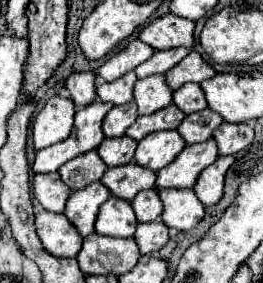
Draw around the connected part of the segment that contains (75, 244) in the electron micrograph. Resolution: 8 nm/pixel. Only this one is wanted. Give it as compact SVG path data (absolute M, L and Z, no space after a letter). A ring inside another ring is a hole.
M38 211L36 231L44 249L54 257L76 257L82 247L82 237L76 227L68 223L66 215Z

